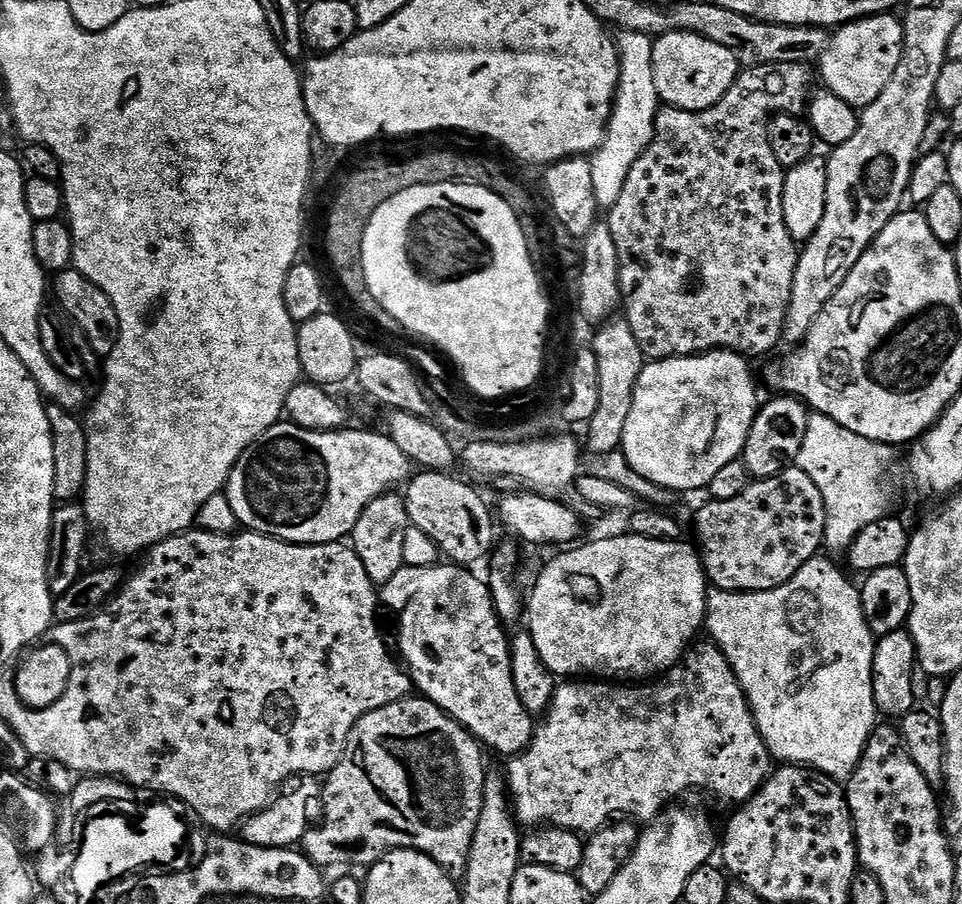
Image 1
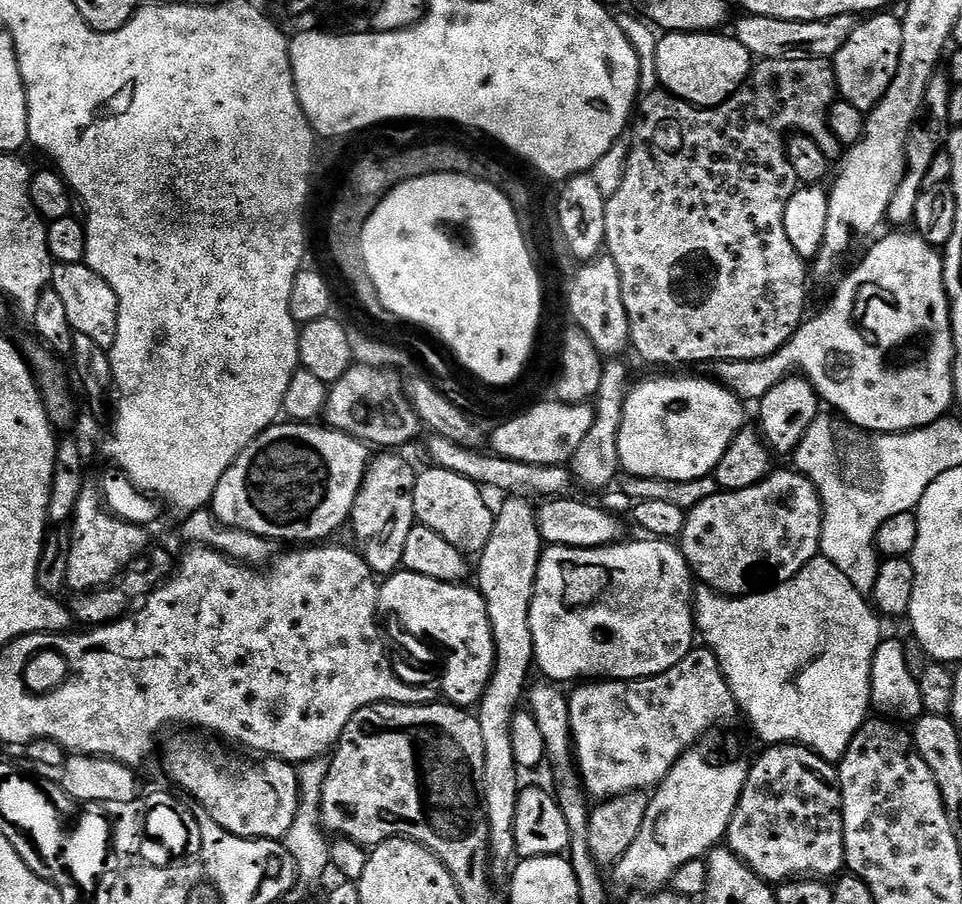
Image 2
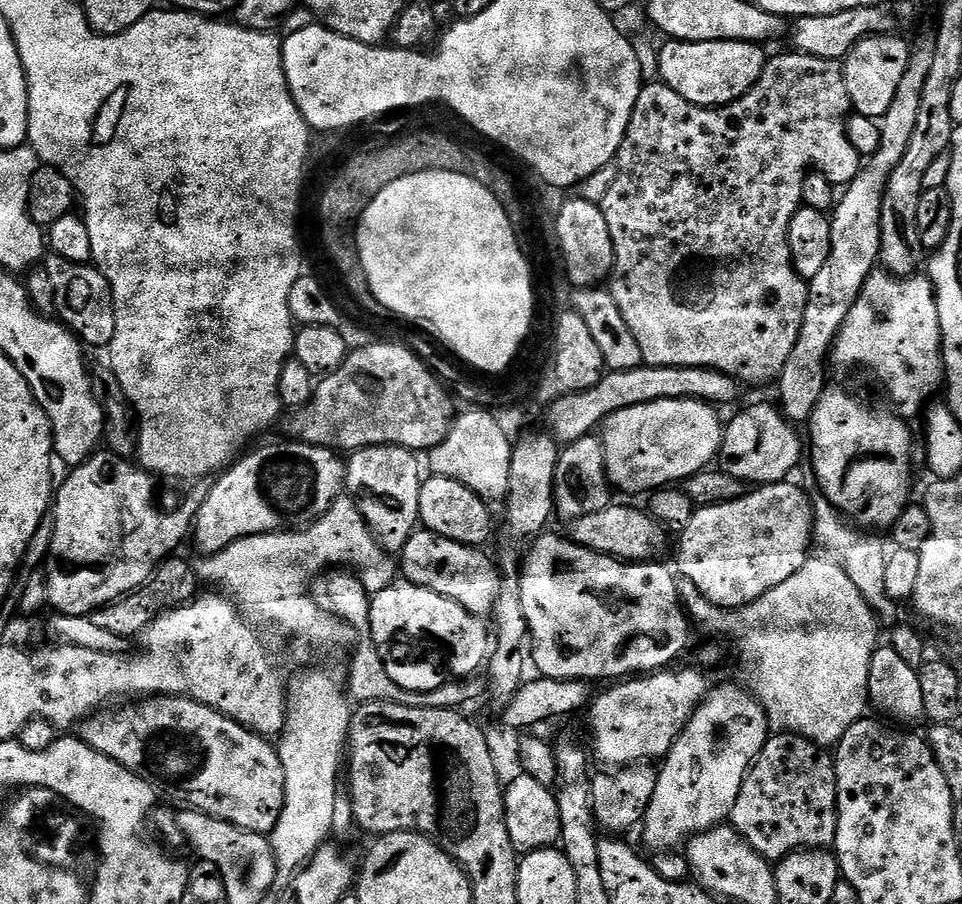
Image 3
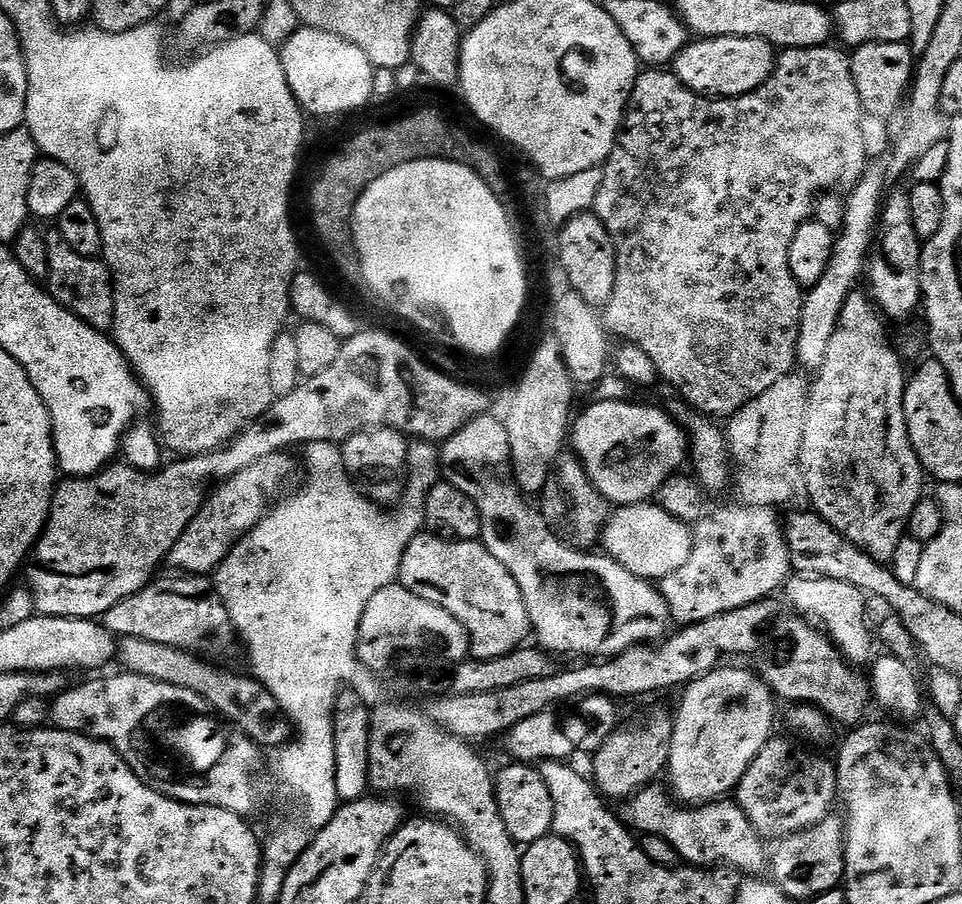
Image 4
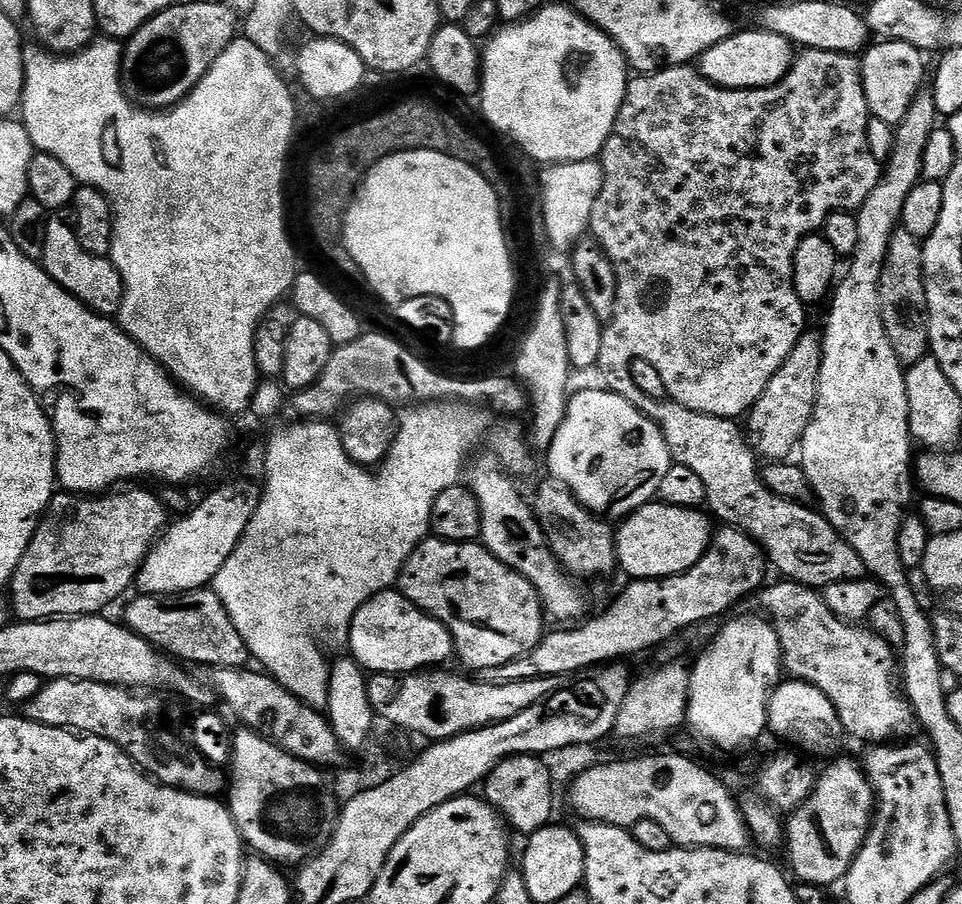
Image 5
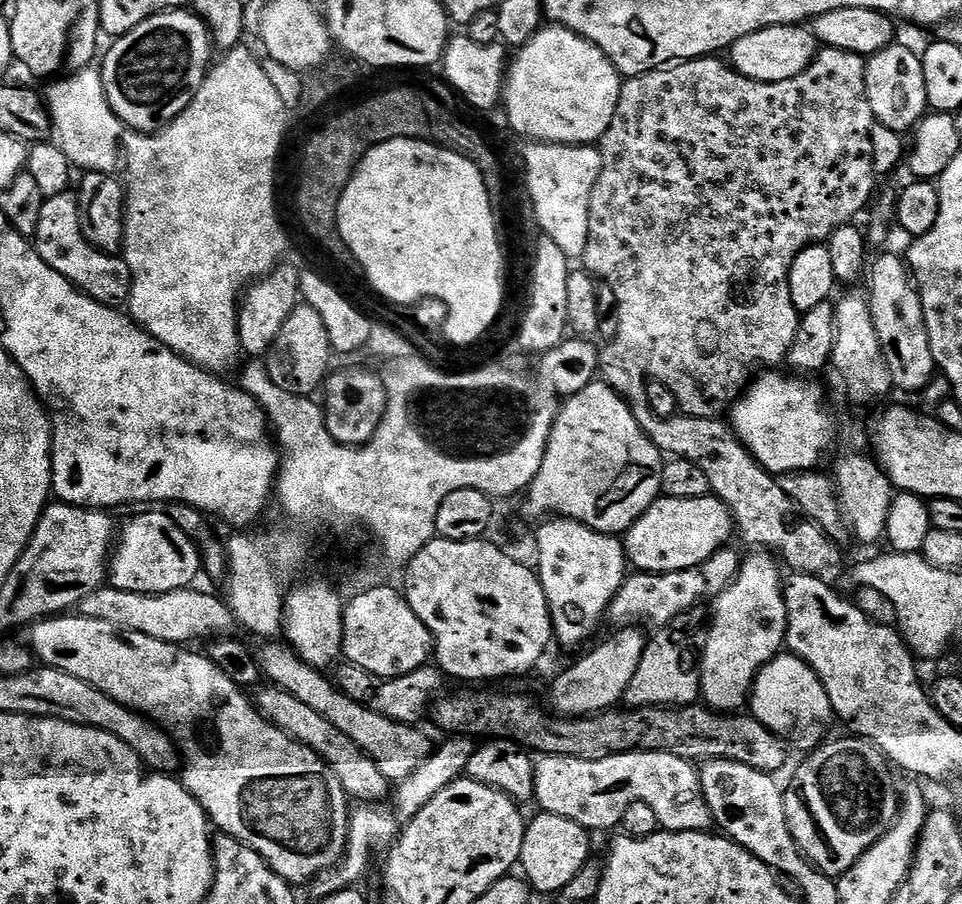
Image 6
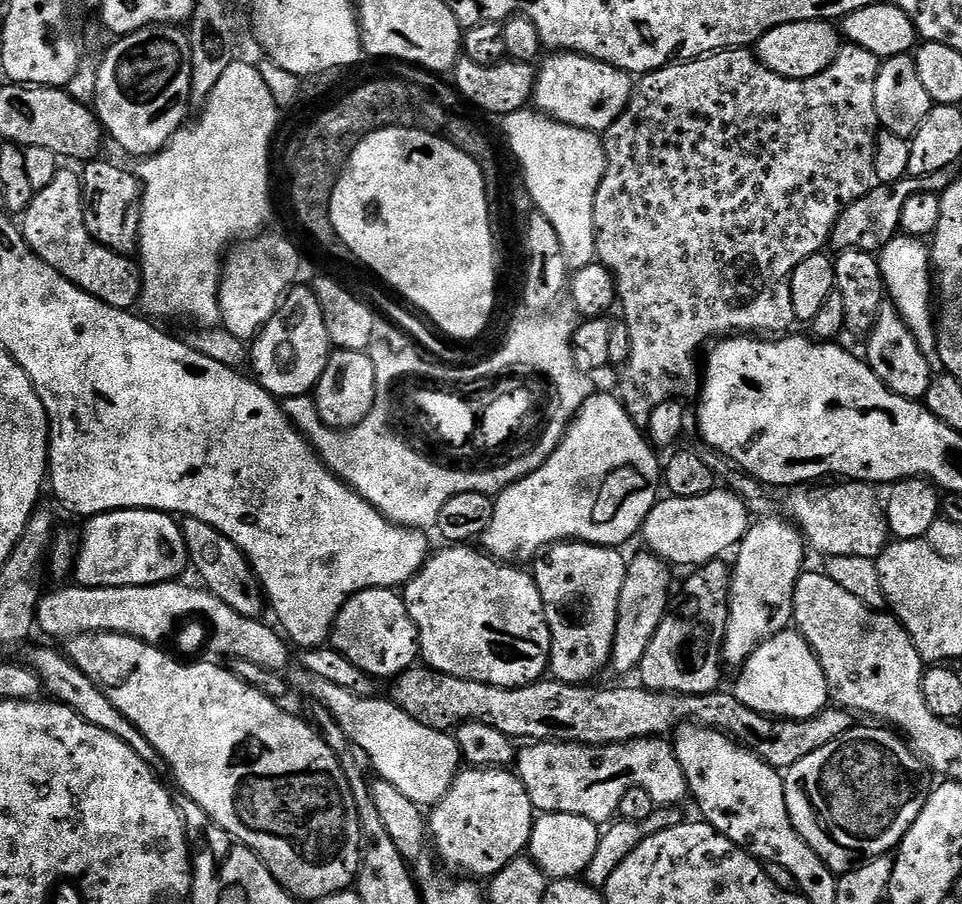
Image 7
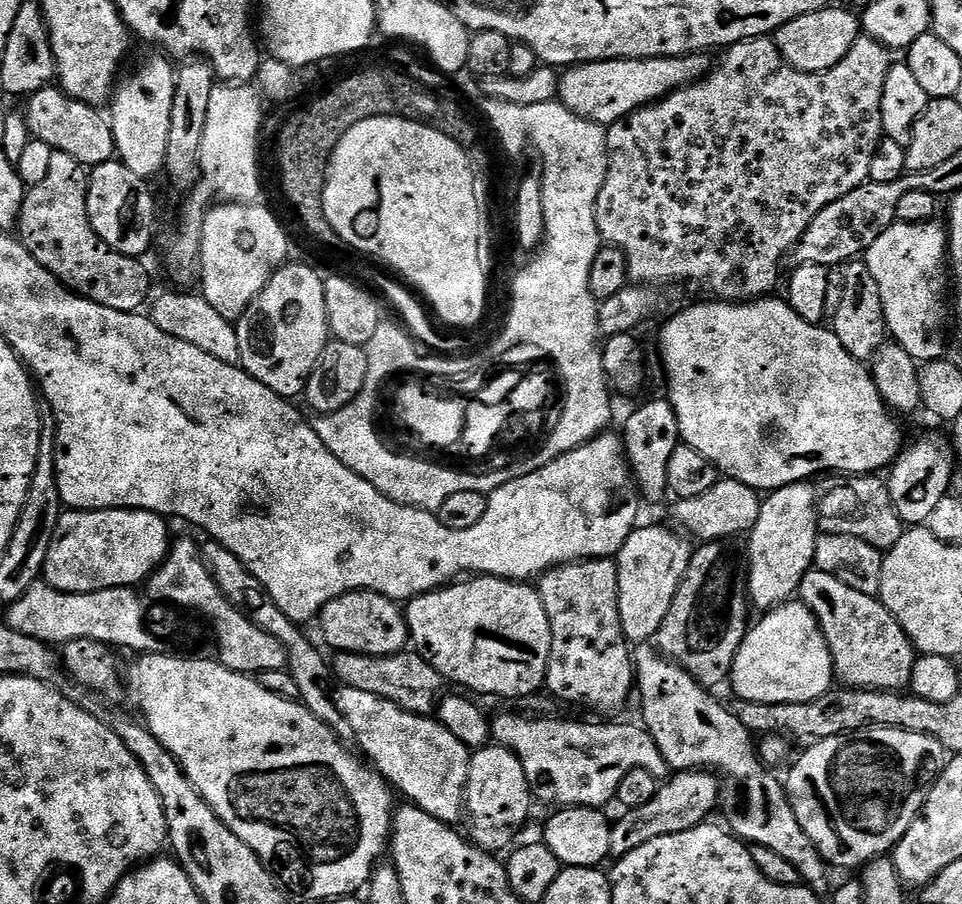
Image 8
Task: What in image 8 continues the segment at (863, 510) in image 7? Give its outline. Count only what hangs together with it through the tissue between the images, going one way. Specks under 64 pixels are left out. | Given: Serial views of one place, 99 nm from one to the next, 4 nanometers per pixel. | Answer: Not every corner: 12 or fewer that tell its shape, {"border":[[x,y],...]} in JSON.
{"border":[[879,475],[818,500],[821,533],[887,554],[906,525]]}

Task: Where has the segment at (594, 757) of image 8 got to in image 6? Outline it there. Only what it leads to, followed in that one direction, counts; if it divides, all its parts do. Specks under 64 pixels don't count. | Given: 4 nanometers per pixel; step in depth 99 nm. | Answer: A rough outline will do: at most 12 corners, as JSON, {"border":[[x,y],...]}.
{"border":[[665,752],[541,755],[540,812],[589,830],[636,802],[665,832],[714,824],[697,765]]}

